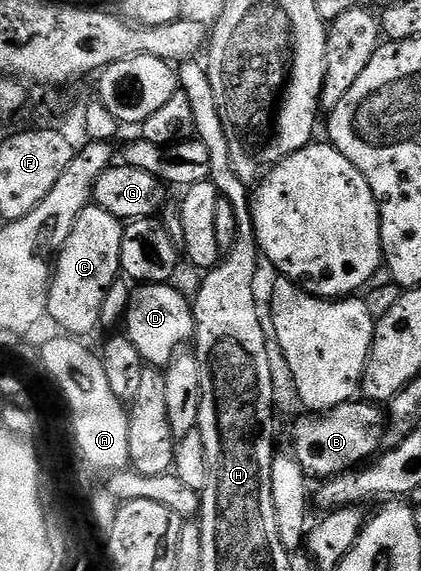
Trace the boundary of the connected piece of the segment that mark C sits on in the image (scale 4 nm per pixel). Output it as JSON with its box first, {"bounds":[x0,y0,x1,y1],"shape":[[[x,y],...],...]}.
{"bounds":[46,206,123,338],"shape":[[[97,206],[85,208],[80,218],[76,218],[76,226],[72,234],[68,234],[68,242],[64,242],[56,257],[46,303],[48,315],[55,320],[63,333],[82,338],[85,337],[85,332],[99,327],[100,306],[104,302],[104,294],[120,276],[123,227],[123,221]]]}

